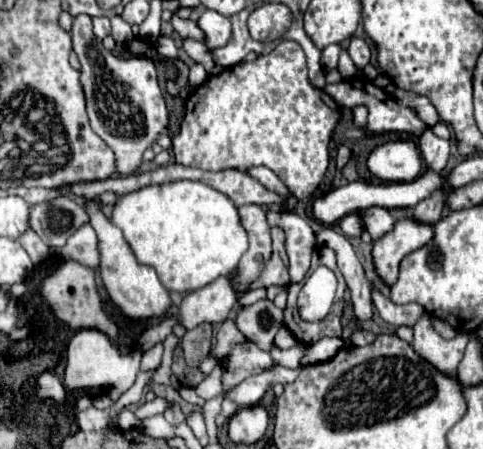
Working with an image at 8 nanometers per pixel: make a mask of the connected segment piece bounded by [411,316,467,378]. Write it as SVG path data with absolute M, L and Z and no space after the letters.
M423 316L415 326L413 326L413 350L427 362L431 362L441 374L457 378L457 366L463 358L465 352L465 336L467 334L457 334L457 338L453 340L445 340L441 338L433 326L431 326L431 318Z

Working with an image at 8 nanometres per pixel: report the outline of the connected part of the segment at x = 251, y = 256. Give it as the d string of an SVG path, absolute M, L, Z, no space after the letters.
M249 204L239 208L241 226L247 232L249 238L249 250L243 254L237 266L237 276L231 278L231 286L241 298L251 290L251 284L259 278L263 266L271 258L271 228L265 218L265 210L261 206Z

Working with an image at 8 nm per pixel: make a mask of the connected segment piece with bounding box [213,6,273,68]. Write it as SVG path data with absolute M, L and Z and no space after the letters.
M253 6L245 8L243 12L239 12L239 14L235 14L235 16L231 18L233 38L229 40L227 46L221 46L221 48L215 48L215 50L213 50L213 60L215 60L215 64L229 68L229 66L239 64L249 52L255 52L255 54L259 54L259 56L271 52L271 48L273 48L271 44L255 42L255 40L249 36L247 18L249 18L251 12L253 12Z

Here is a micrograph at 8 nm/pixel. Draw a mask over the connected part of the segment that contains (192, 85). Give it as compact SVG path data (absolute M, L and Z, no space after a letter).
M195 64L195 66L189 70L189 80L187 80L189 92L193 92L193 90L197 90L201 84L205 84L205 80L207 80L205 68L203 68L201 64Z

